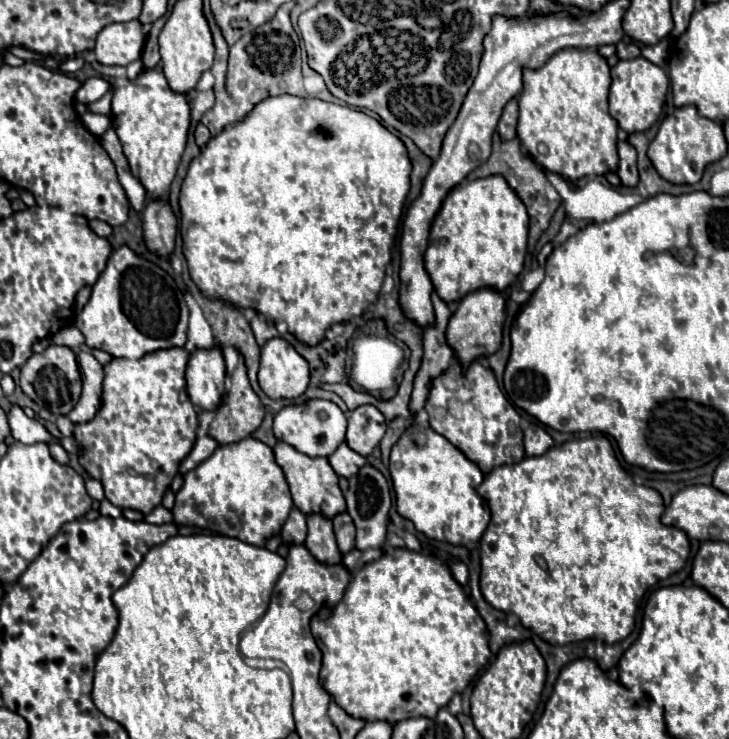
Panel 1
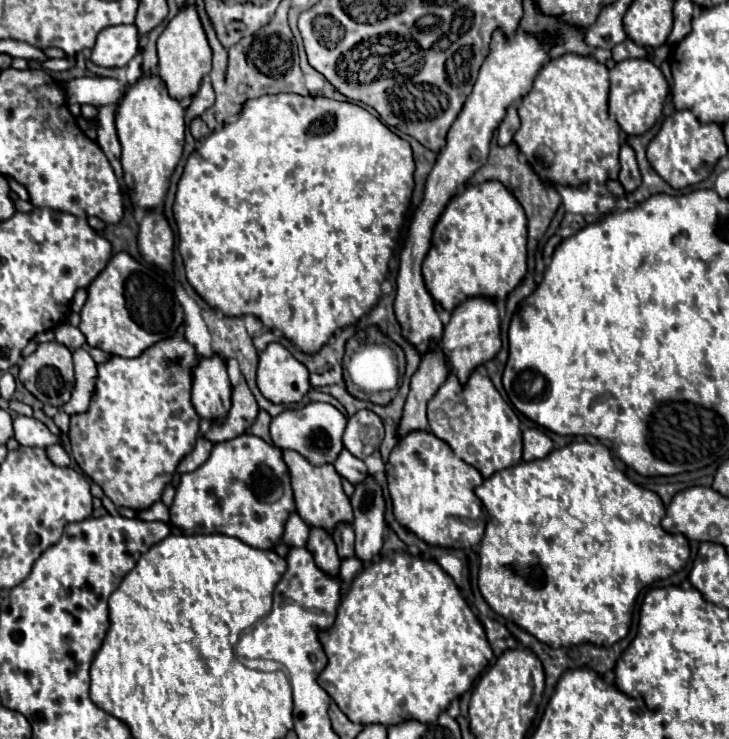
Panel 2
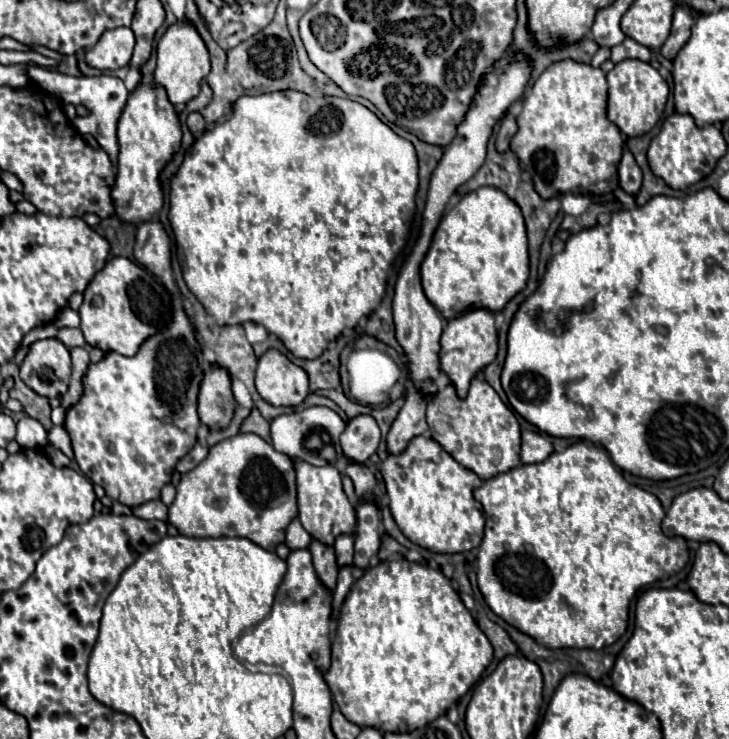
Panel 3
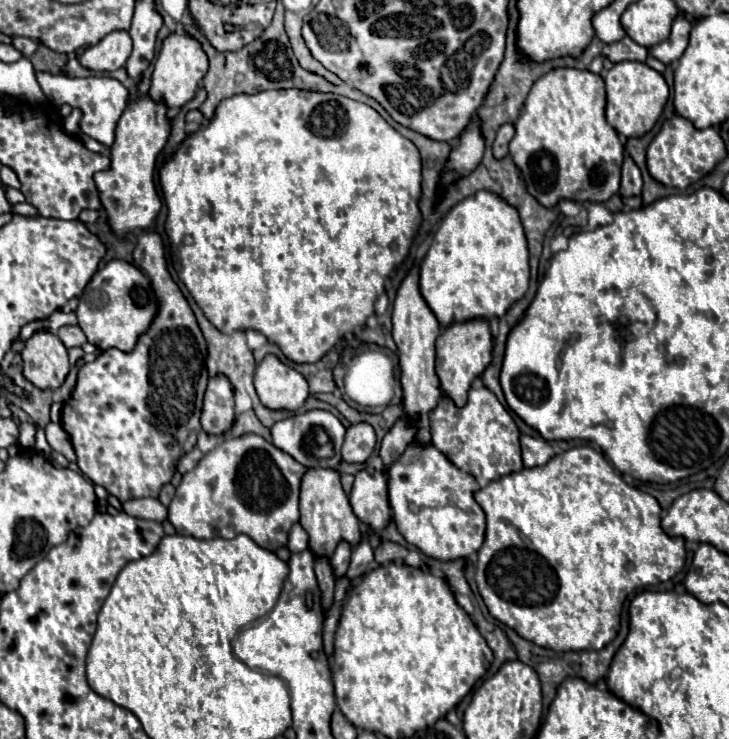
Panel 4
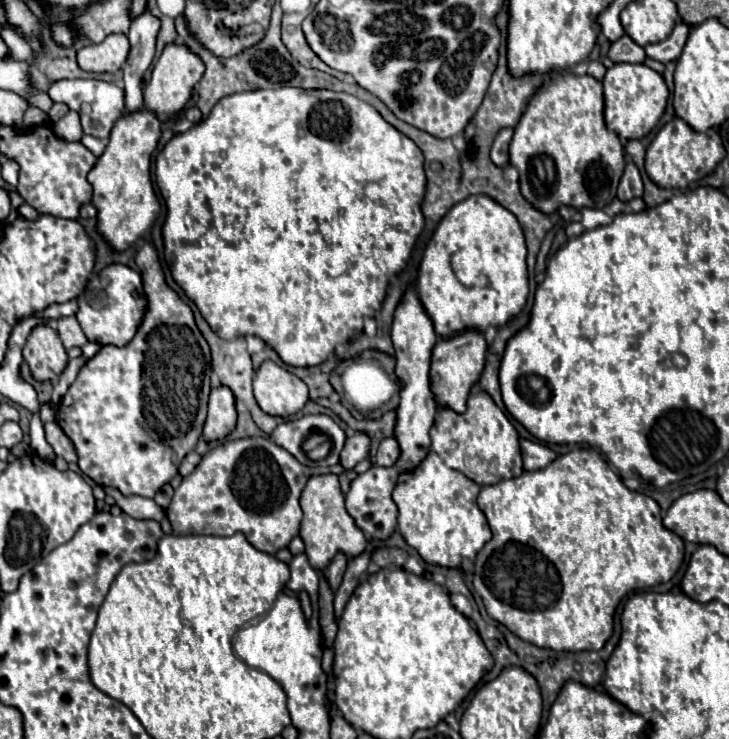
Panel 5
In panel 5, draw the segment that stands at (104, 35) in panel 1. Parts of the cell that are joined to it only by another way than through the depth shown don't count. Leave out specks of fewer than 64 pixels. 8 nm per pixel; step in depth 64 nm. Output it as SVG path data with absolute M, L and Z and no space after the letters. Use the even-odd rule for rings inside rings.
M112 34L100 44L78 50L78 66L86 72L116 72L130 52L126 34Z

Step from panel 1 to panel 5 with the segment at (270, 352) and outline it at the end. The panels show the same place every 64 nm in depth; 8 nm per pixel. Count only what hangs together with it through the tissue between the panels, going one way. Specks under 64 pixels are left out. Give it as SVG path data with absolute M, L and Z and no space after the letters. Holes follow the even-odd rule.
M272 360L262 362L254 376L254 396L260 408L272 416L290 416L308 402L308 386Z

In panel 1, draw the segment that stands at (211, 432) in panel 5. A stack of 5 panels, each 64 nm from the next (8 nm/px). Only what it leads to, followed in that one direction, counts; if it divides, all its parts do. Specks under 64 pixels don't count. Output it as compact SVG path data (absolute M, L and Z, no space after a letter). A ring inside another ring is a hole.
M220 348L194 350L188 360L186 384L194 406L208 410L222 402L226 382L226 366Z

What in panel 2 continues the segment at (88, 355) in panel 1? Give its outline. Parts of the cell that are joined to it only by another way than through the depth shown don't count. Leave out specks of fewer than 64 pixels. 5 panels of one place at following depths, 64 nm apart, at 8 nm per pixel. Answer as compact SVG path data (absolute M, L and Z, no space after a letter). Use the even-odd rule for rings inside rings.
M78 348L74 352L74 370L76 370L76 386L72 392L72 400L62 408L68 416L84 414L90 408L98 380L96 362L84 348Z

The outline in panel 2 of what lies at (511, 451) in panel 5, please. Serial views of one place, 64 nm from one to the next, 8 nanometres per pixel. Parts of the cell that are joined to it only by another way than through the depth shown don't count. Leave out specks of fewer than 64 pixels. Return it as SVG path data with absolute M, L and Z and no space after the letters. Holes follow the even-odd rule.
M474 370L466 384L460 384L458 376L450 372L436 396L428 402L428 422L430 432L444 440L458 458L472 464L484 478L522 462L520 420L492 380L480 370Z

